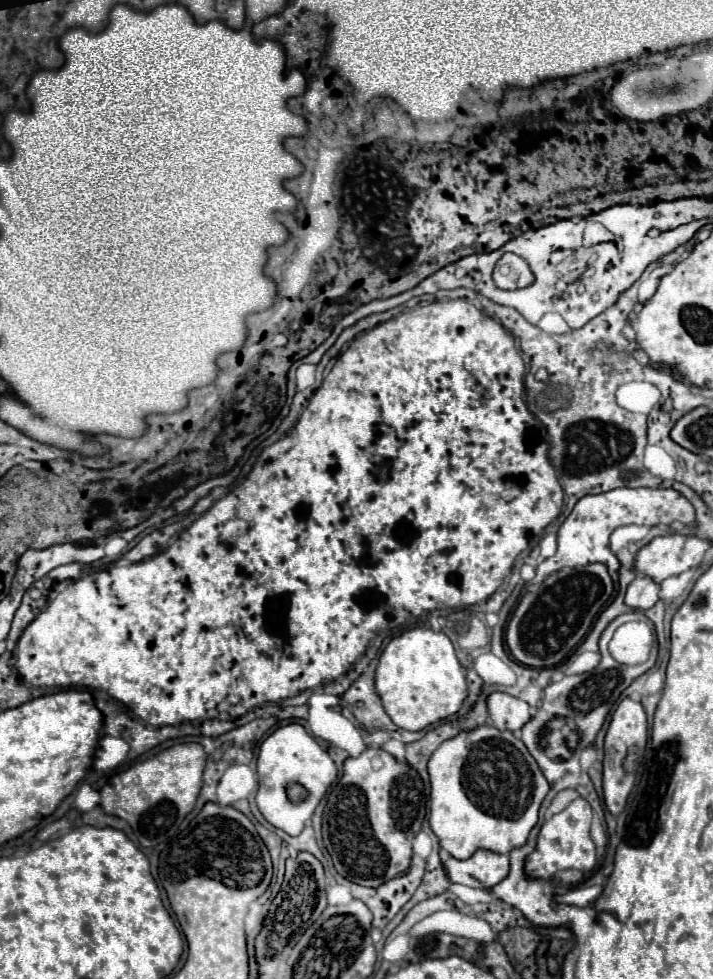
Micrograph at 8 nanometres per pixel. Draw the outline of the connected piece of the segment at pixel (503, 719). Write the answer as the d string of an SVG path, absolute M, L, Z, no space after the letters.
M495 692L487 698L489 706L489 722L499 730L511 730L513 734L519 732L533 716L531 706L515 696Z

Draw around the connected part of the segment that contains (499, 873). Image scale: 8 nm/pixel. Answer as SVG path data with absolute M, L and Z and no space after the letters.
M477 850L467 860L449 858L445 862L447 878L455 884L467 884L471 888L491 888L507 878L509 858L487 850Z

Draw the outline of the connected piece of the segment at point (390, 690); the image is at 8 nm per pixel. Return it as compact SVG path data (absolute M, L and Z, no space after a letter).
M423 626L423 628L407 630L405 634L393 638L385 646L377 672L375 672L375 690L381 696L383 708L391 716L391 720L399 728L415 732L415 730L423 730L431 724L437 724L445 718L451 718L461 710L461 706L467 698L467 678L465 678L463 666L457 660L451 640L443 632L433 632L431 628Z

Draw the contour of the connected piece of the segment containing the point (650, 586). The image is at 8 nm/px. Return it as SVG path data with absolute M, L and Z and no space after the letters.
M639 574L627 588L625 604L633 610L649 610L659 602L659 590L661 586L653 578Z

